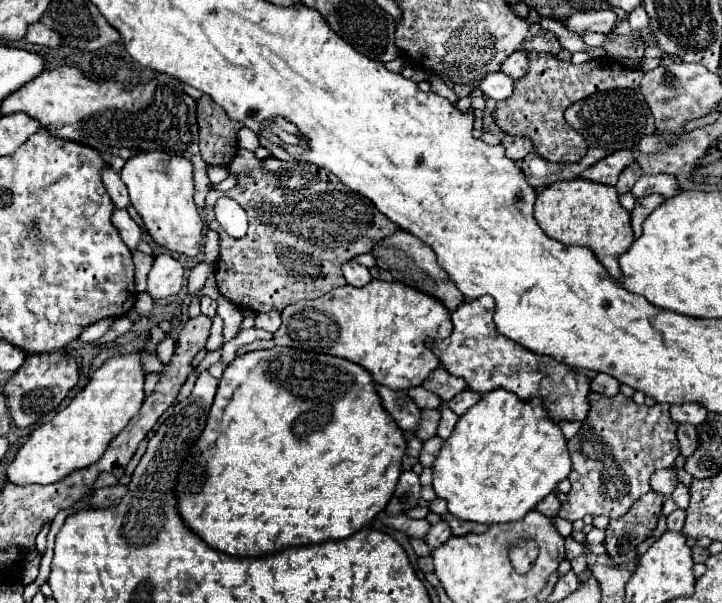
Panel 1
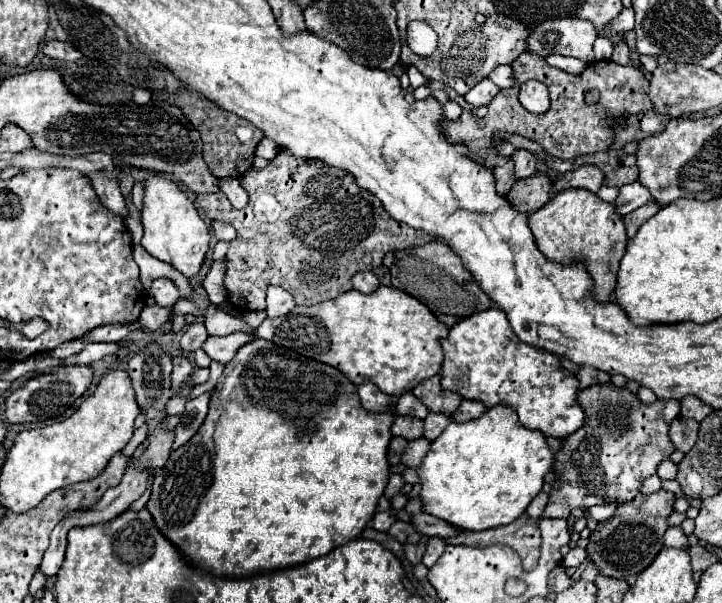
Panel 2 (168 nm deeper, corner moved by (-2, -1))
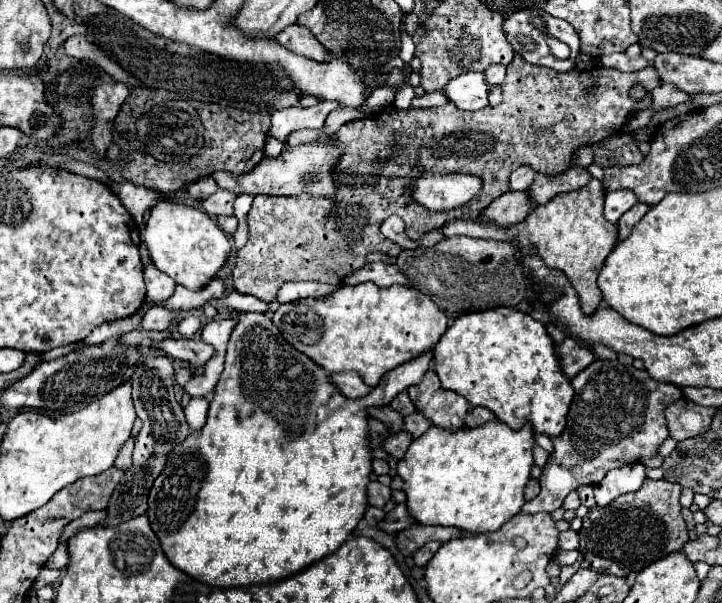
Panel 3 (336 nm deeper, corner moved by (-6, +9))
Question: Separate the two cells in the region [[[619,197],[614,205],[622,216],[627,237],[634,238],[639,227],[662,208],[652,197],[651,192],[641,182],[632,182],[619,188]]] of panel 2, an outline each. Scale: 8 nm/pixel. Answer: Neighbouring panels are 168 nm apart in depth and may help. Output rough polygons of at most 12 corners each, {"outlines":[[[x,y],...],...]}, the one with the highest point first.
{"outlines":[[[638,181],[618,190],[614,205],[622,217],[652,202]],[[647,202],[623,216],[627,237],[634,238],[639,227],[662,208]]]}

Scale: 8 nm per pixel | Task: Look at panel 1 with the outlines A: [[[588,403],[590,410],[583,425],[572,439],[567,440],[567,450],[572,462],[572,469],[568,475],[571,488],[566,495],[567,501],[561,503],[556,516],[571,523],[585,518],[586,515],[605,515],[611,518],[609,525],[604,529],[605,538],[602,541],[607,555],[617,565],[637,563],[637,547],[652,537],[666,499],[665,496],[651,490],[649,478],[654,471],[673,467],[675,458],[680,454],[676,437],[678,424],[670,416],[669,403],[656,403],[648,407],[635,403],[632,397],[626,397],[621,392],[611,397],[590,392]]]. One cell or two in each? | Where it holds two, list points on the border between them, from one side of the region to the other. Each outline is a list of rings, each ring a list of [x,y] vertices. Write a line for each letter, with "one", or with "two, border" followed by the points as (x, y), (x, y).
A: two, border (651, 490), (643, 494), (622, 515), (611, 518)

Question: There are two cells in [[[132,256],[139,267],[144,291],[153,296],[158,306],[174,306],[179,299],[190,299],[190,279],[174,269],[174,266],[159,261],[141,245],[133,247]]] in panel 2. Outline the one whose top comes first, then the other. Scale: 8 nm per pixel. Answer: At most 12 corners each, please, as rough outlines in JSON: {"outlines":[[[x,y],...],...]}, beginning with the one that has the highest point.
{"outlines":[[[141,245],[132,256],[140,270],[144,291],[156,278],[170,278],[180,299],[190,299],[190,279],[153,257]],[[156,278],[147,294],[158,306],[174,306],[180,289],[170,278]]]}

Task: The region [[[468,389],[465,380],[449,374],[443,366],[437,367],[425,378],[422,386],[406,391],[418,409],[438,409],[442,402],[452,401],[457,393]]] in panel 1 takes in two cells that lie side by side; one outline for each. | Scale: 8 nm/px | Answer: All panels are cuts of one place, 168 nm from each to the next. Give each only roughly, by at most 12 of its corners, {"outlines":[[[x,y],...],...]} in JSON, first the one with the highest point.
{"outlines":[[[437,367],[422,386],[442,402],[468,389],[465,380]],[[423,386],[406,391],[418,409],[438,409],[442,405]]]}

